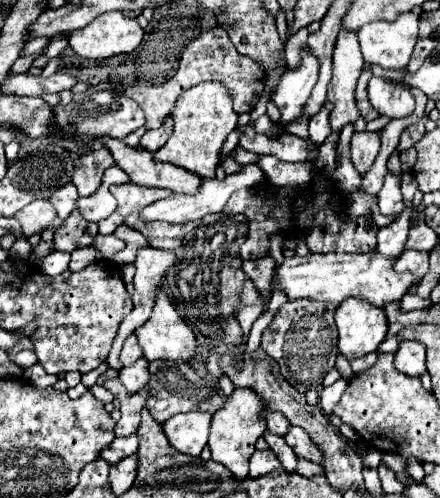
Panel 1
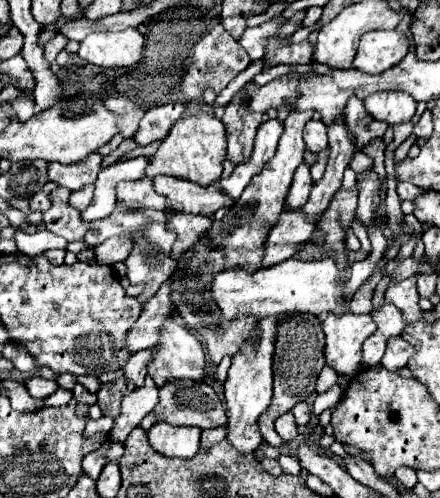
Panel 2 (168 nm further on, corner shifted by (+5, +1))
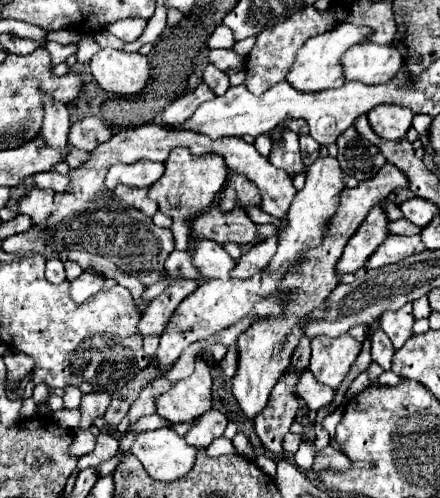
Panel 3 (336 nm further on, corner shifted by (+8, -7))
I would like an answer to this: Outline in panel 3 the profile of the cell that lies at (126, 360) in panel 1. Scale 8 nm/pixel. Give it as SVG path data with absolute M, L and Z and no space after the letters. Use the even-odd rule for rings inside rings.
M180 280L172 286L168 286L160 296L156 296L148 310L144 312L138 328L140 328L140 334L142 336L148 336L148 334L162 334L164 328L166 328L166 322L170 320L172 312L176 310L176 306L190 294L198 288L198 282L196 280Z

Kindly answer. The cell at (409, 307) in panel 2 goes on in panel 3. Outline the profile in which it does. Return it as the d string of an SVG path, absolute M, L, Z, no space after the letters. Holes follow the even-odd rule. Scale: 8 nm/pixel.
M406 304L396 312L384 312L380 316L380 328L390 336L394 350L404 346L404 342L412 336L412 324L414 324L412 304Z

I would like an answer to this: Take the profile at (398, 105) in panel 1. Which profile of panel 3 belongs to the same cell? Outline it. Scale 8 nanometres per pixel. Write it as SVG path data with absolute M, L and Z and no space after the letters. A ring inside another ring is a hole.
M376 106L372 112L368 112L368 120L372 124L372 130L384 138L384 140L400 140L406 136L408 128L412 126L412 112L408 108L400 106Z

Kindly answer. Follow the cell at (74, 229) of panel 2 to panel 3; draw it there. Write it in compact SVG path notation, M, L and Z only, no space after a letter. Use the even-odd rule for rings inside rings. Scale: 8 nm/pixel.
M30 188L20 200L18 200L18 214L26 214L32 218L32 224L42 224L54 210L54 192L52 190L40 190Z

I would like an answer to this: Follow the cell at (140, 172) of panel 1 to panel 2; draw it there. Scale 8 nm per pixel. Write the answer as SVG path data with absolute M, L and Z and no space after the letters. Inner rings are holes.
M163 174L155 176L151 182L155 192L163 194L169 206L175 208L177 212L209 216L211 212L233 204L233 200L227 200L227 196L223 196L223 192L219 192L219 188L215 186L205 188L191 180L177 176L163 176Z

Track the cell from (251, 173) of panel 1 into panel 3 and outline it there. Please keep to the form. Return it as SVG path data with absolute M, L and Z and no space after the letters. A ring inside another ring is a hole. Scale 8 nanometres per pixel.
M82 272L76 280L70 282L70 298L80 304L84 300L88 300L90 296L98 294L102 288L102 280L96 280L96 276L88 276L88 272Z

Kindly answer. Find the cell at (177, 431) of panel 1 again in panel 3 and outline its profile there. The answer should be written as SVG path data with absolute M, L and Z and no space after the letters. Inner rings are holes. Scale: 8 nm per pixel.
M172 428L140 432L130 452L142 462L146 472L160 482L172 482L186 476L196 460L196 448Z

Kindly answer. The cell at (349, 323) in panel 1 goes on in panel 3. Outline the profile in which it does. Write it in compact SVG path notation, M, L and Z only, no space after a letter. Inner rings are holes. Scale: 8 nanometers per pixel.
M348 334L338 340L328 340L328 336L312 338L312 358L308 370L320 384L336 390L358 358L360 348L362 344L352 340Z

